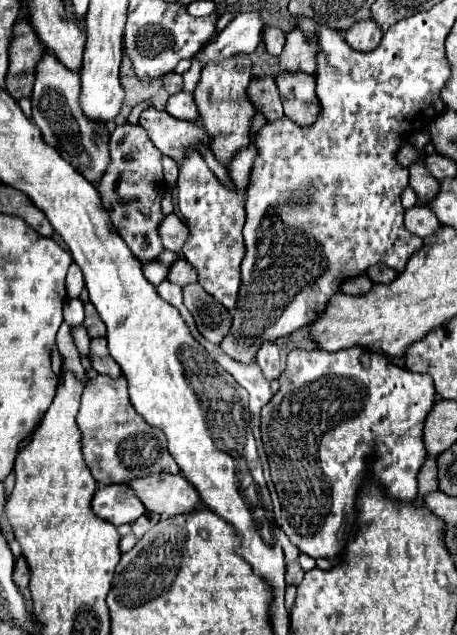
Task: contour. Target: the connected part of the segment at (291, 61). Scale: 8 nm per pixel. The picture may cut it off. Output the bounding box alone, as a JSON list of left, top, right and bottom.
[281,27,317,71]

